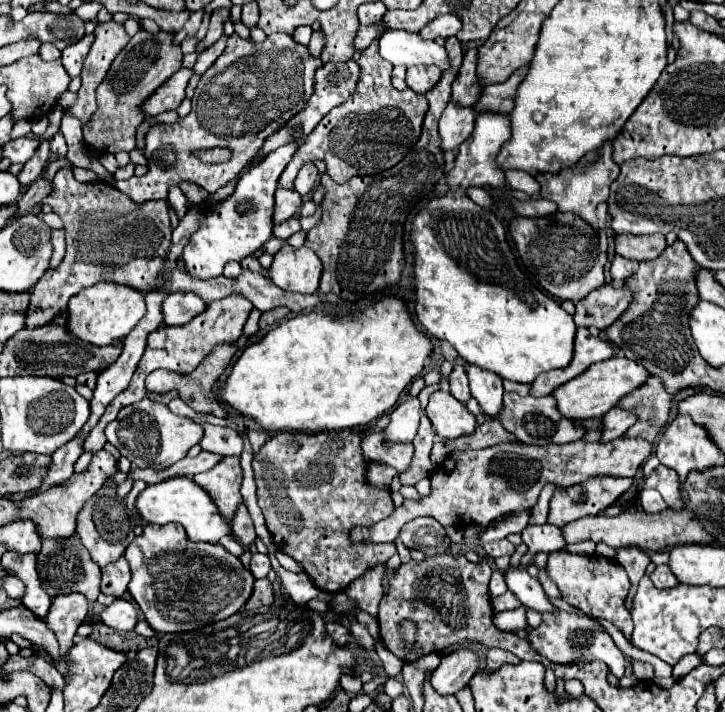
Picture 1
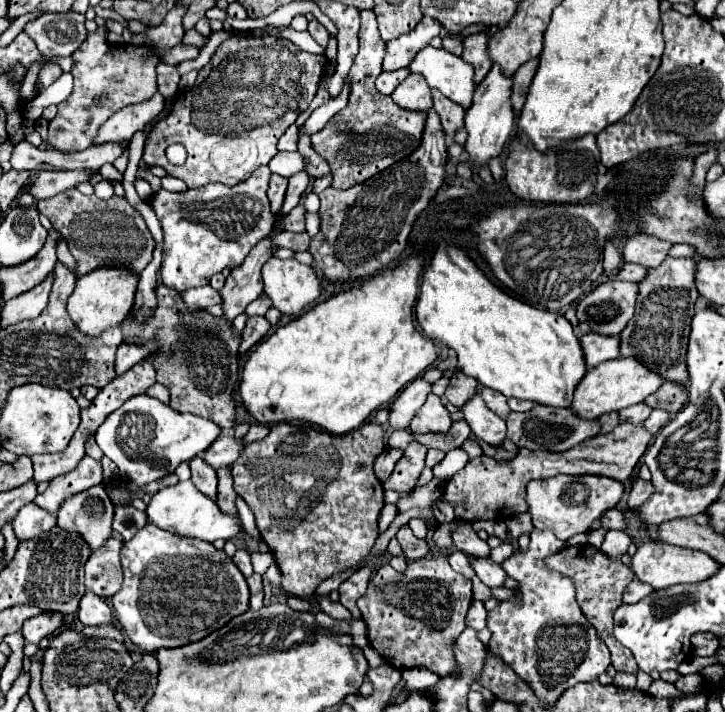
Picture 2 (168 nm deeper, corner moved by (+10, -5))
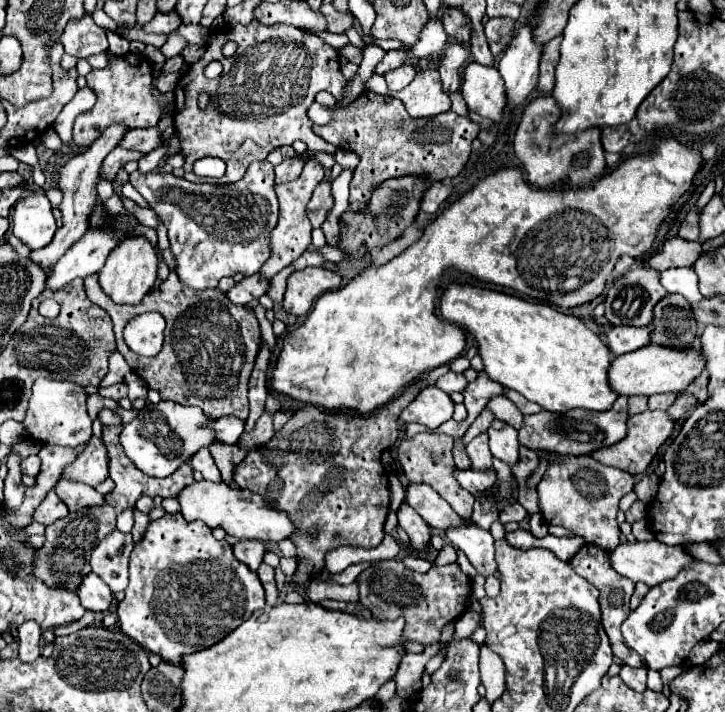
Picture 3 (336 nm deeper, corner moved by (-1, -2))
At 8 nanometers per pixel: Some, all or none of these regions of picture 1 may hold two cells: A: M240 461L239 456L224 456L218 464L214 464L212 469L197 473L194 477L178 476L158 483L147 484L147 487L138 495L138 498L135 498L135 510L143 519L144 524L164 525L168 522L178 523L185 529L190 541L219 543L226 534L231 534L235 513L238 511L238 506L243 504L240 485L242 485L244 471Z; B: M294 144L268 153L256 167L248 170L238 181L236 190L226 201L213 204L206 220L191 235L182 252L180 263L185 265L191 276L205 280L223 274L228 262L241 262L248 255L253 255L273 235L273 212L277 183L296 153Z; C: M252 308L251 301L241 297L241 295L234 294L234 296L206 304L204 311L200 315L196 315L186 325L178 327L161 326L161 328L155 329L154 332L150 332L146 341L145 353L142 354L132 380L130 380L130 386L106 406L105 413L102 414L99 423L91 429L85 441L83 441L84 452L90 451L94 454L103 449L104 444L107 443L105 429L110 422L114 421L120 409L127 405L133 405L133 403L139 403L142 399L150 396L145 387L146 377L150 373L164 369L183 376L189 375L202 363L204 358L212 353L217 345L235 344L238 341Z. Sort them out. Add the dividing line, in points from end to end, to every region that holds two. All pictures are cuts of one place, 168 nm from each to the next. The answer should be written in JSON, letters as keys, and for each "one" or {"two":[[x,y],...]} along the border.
{"A":{"two":[[191,477],[210,497],[223,520],[230,526]]},"B":"one","C":"one"}

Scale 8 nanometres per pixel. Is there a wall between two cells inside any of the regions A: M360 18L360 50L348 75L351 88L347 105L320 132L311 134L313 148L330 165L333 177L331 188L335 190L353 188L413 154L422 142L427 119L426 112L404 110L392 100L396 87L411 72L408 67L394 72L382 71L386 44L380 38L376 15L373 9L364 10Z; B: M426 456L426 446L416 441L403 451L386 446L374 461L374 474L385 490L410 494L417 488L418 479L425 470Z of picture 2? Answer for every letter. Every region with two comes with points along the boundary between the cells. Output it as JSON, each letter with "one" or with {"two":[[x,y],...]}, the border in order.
{"A":{"two":[[382,71],[375,78],[374,85],[381,94],[390,96]]},"B":{"two":[[403,451],[391,474],[383,483]]}}

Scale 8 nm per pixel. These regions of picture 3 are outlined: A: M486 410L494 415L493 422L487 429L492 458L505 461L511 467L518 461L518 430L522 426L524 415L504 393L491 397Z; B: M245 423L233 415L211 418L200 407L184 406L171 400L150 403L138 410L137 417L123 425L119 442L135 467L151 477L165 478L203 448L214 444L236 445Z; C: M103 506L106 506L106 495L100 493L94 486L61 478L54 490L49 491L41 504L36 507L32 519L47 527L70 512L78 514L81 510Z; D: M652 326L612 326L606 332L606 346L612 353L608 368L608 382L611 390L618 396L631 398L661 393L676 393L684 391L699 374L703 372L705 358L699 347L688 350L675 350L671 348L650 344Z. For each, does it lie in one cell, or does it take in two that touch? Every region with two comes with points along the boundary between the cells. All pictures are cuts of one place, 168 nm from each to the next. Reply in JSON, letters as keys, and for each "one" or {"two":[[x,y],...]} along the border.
{"A":{"two":[[494,418],[496,417],[508,422],[517,430]]},"B":"one","C":{"two":[[54,490],[61,501],[70,511]]},"D":{"two":[[650,344],[631,350],[613,357]]}}

